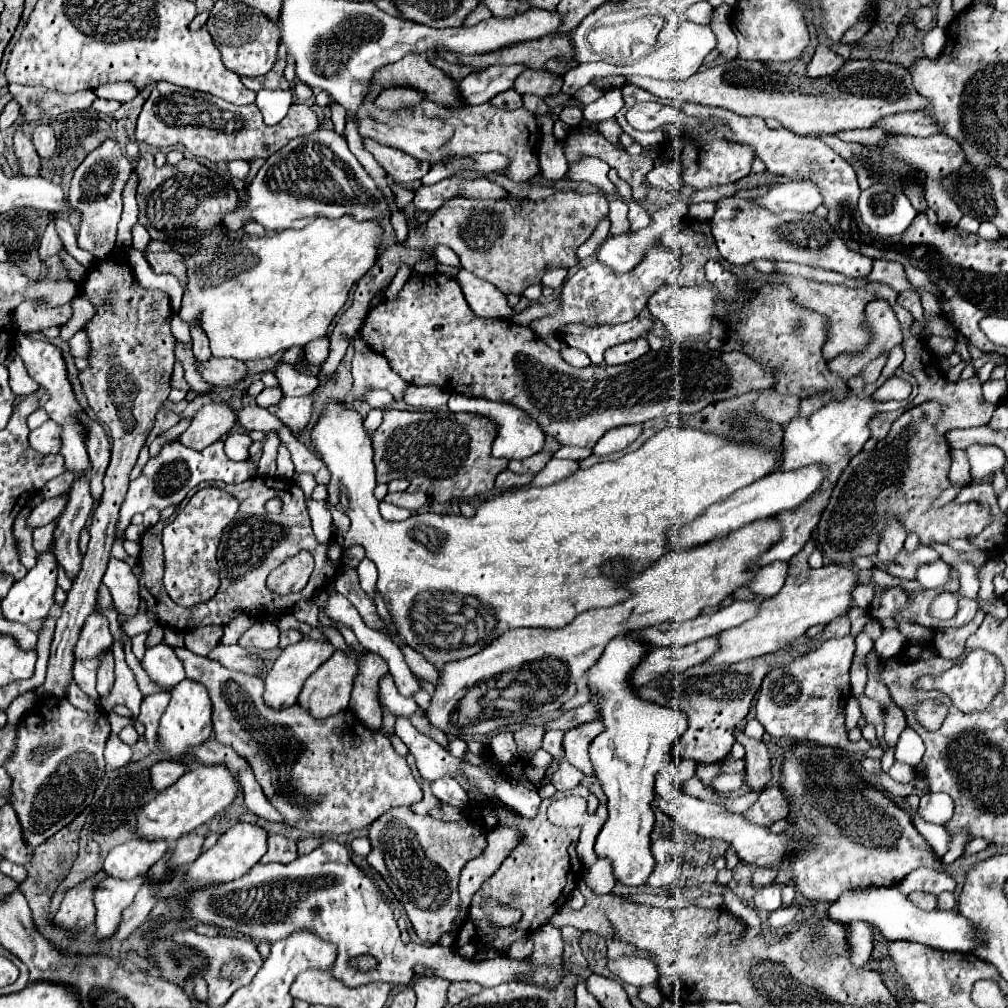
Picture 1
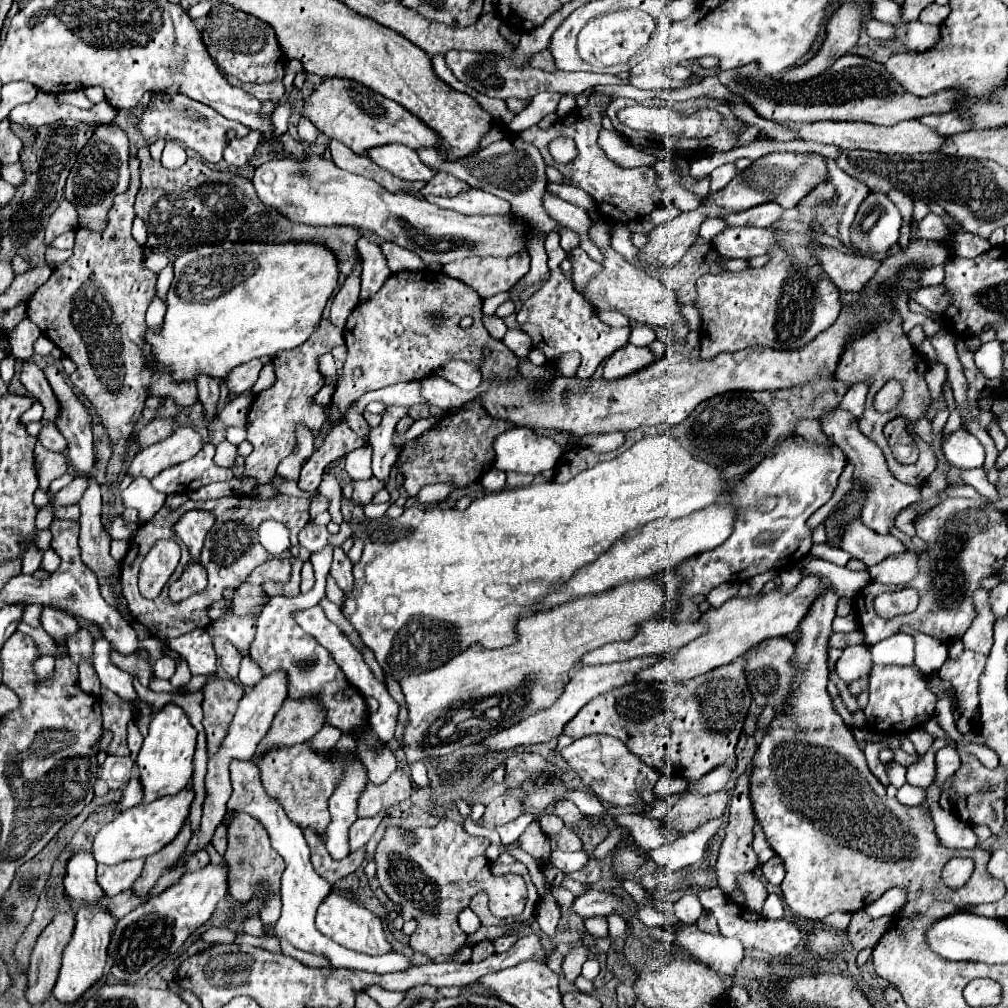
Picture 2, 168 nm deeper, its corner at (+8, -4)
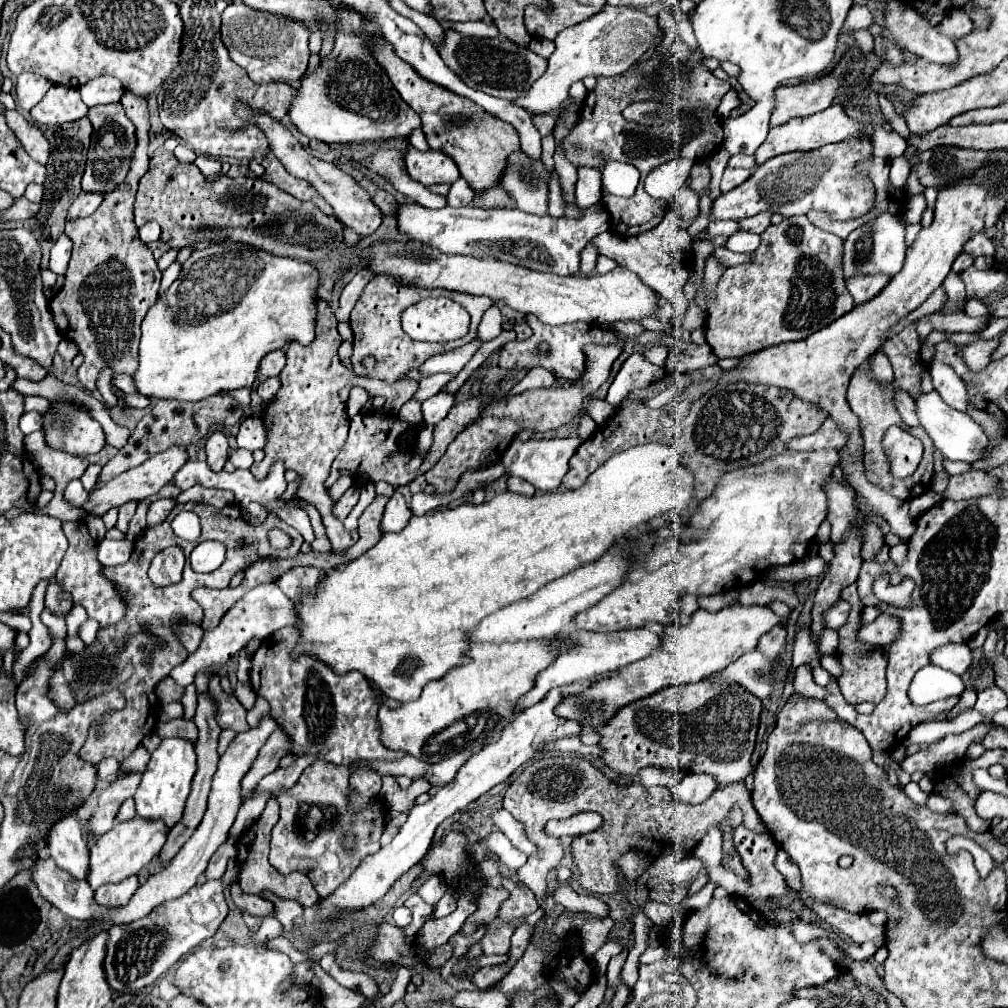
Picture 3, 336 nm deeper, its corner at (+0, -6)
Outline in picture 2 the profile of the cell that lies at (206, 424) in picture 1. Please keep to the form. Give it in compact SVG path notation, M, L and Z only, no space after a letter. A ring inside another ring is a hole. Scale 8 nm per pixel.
M180 427L162 443L150 445L144 451L140 451L126 469L126 475L130 475L132 479L136 477L152 479L160 471L182 461L188 461L200 451L200 447L202 447L200 435L196 435L192 427Z

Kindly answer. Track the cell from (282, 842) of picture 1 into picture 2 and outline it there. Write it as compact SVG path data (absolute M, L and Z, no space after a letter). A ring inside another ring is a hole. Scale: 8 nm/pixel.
M236 813L234 821L227 827L227 849L224 853L224 861L230 867L230 893L238 901L248 901L256 891L262 891L266 895L266 907L260 911L260 919L264 925L274 925L280 917L282 901L280 901L280 877L286 869L284 859L270 847L268 831L262 827L258 819L254 819L248 813Z

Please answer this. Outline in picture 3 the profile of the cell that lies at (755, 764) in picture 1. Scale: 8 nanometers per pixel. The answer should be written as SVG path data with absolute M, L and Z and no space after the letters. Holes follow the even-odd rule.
M738 825L734 831L734 847L748 871L748 899L782 899L788 893L784 877L774 867L774 857L778 853L778 845L774 841Z

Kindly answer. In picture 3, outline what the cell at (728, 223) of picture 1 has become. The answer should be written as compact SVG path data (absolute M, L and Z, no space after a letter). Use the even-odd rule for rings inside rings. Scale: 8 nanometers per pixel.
M874 273L874 275L866 275L866 277L850 277L846 279L846 287L850 291L850 295L854 297L854 303L866 303L872 297L876 297L886 283L890 281L890 277L886 277L886 273Z

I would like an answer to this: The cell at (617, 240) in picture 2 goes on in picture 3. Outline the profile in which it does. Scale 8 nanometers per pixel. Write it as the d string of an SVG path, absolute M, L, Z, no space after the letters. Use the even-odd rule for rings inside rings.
M806 215L784 219L780 225L770 225L762 233L762 243L754 251L754 261L748 265L728 267L714 291L708 291L708 317L706 317L706 341L714 355L722 357L744 357L758 349L780 345L788 341L802 341L810 333L824 329L844 313L852 309L852 295L844 285L842 273L842 239L814 227Z

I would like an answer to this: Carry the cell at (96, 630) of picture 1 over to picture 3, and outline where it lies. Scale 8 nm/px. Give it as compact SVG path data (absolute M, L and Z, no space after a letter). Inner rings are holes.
M52 579L50 587L46 591L46 601L44 601L46 609L50 609L50 613L54 613L56 617L66 617L70 613L70 607L74 607L70 595L66 591L62 591L58 587L58 583Z

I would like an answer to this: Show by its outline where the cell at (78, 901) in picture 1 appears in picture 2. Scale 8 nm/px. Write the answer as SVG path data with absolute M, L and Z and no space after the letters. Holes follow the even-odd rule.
M74 911L58 913L54 921L42 931L42 935L36 941L36 947L32 949L30 967L26 971L28 977L26 999L32 1005L44 1003L52 993L62 963L62 951L72 939L76 923L74 915L76 915Z

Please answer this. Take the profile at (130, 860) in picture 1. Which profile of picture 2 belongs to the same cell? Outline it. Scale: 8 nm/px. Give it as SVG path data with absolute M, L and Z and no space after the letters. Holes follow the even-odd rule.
M132 859L126 863L118 863L118 867L98 865L98 879L96 881L108 897L118 895L118 893L132 887L132 883L142 873L142 867L144 867L144 859Z

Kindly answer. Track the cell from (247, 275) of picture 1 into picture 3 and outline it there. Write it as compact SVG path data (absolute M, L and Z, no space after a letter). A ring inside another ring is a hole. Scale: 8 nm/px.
M242 243L196 249L182 265L180 277L172 283L162 301L150 307L142 321L140 365L134 375L138 393L146 397L200 401L216 391L252 387L258 363L266 353L282 349L292 341L300 345L314 341L318 287L318 269L292 257L278 257Z

